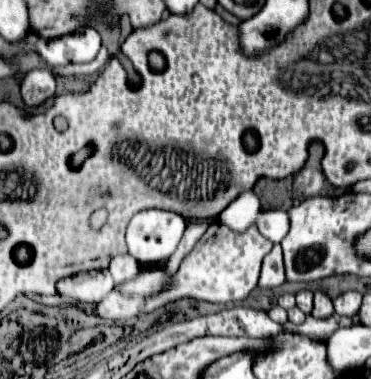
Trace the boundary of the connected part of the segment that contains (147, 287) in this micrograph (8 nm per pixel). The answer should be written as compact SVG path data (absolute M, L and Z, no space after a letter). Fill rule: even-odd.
M143 270L143 274L123 286L117 286L117 290L125 292L125 294L145 294L145 296L151 296L155 292L159 292L165 284L169 276L161 270Z

